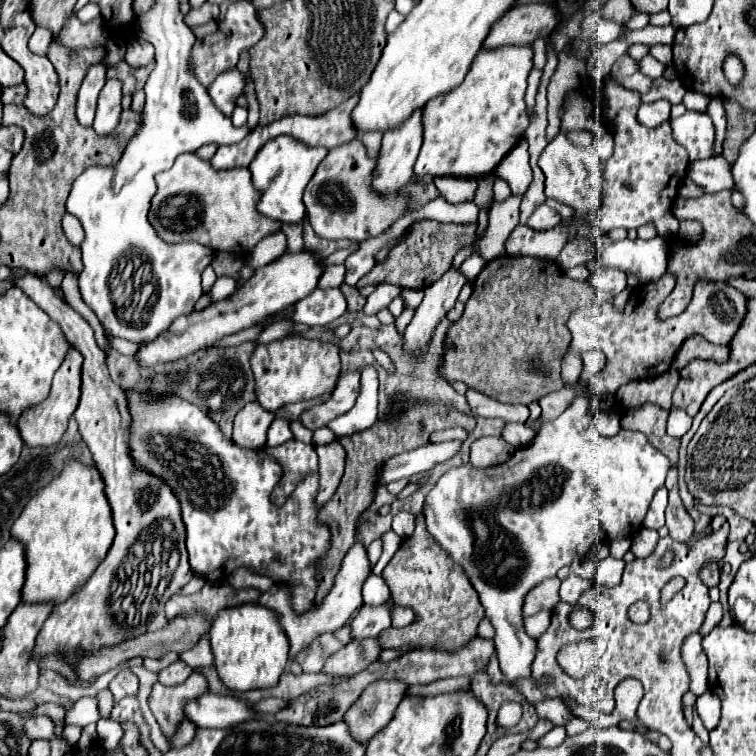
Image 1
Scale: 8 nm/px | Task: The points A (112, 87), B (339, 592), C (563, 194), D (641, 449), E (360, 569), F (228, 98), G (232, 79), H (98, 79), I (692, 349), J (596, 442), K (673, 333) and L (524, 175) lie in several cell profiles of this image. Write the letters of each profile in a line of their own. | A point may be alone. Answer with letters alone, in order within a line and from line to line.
A
B E
C
D J
F G
H
I
K
L

